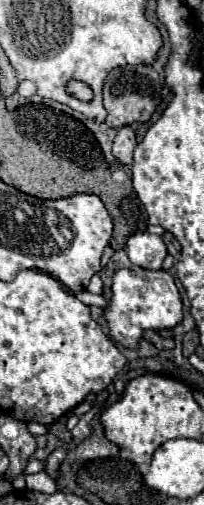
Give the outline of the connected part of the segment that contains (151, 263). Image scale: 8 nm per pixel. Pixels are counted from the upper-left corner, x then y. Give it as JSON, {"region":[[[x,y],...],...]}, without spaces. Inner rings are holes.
{"region":[[[148,232],[130,236],[128,244],[126,244],[126,252],[134,266],[148,268],[148,270],[160,270],[164,258],[168,254],[164,240],[156,234],[148,234]]]}

